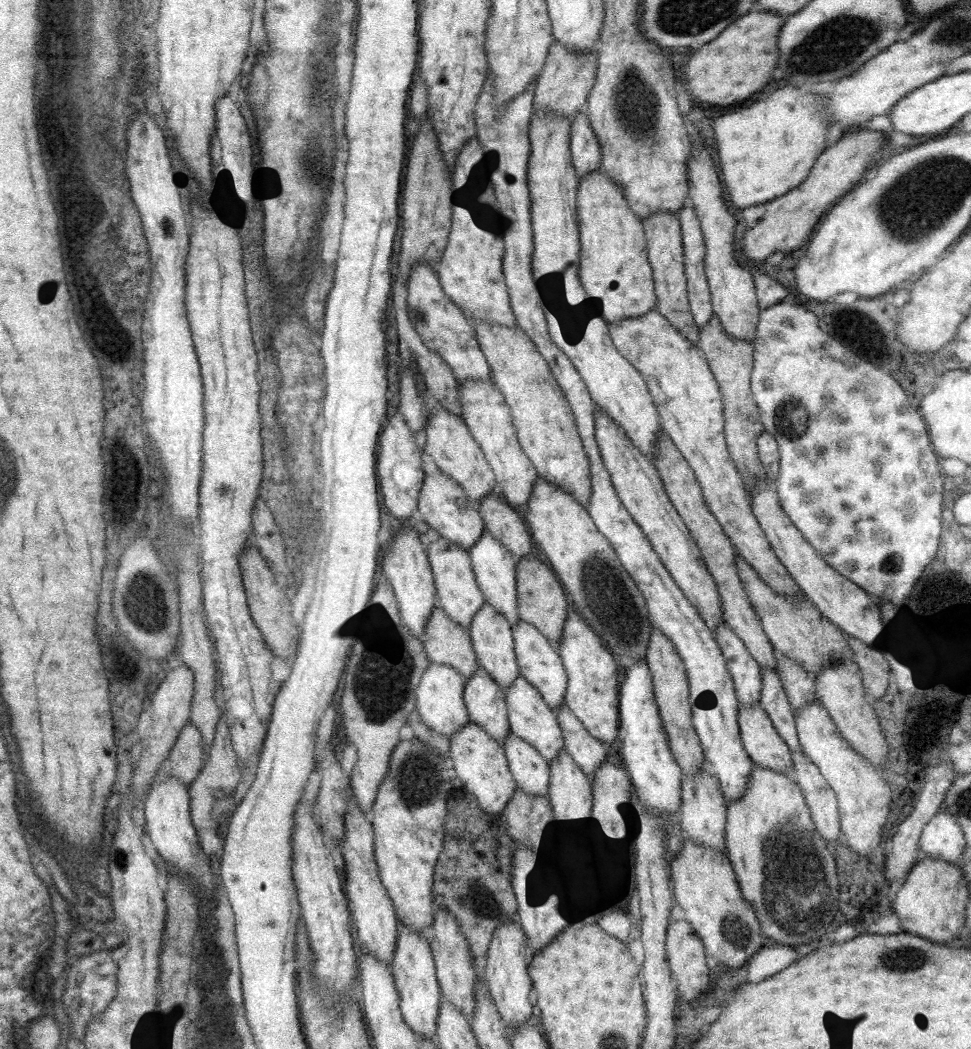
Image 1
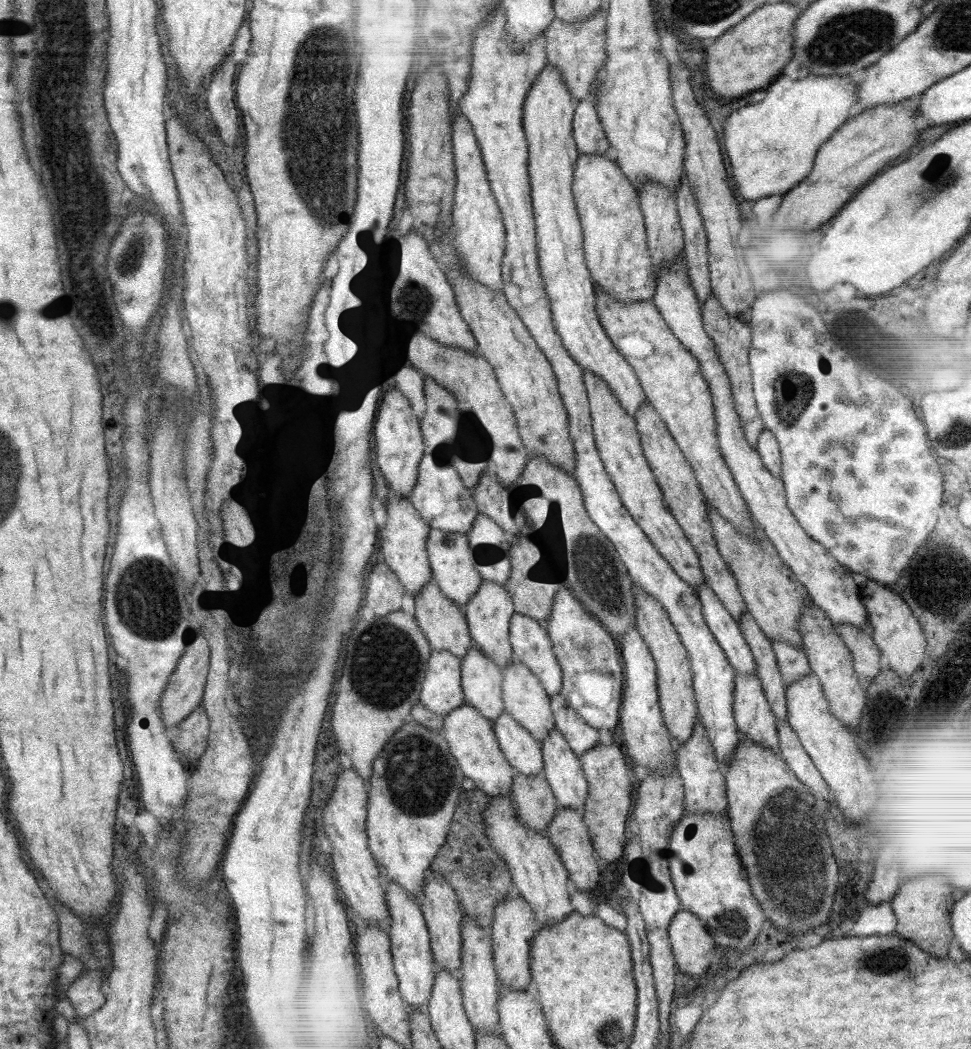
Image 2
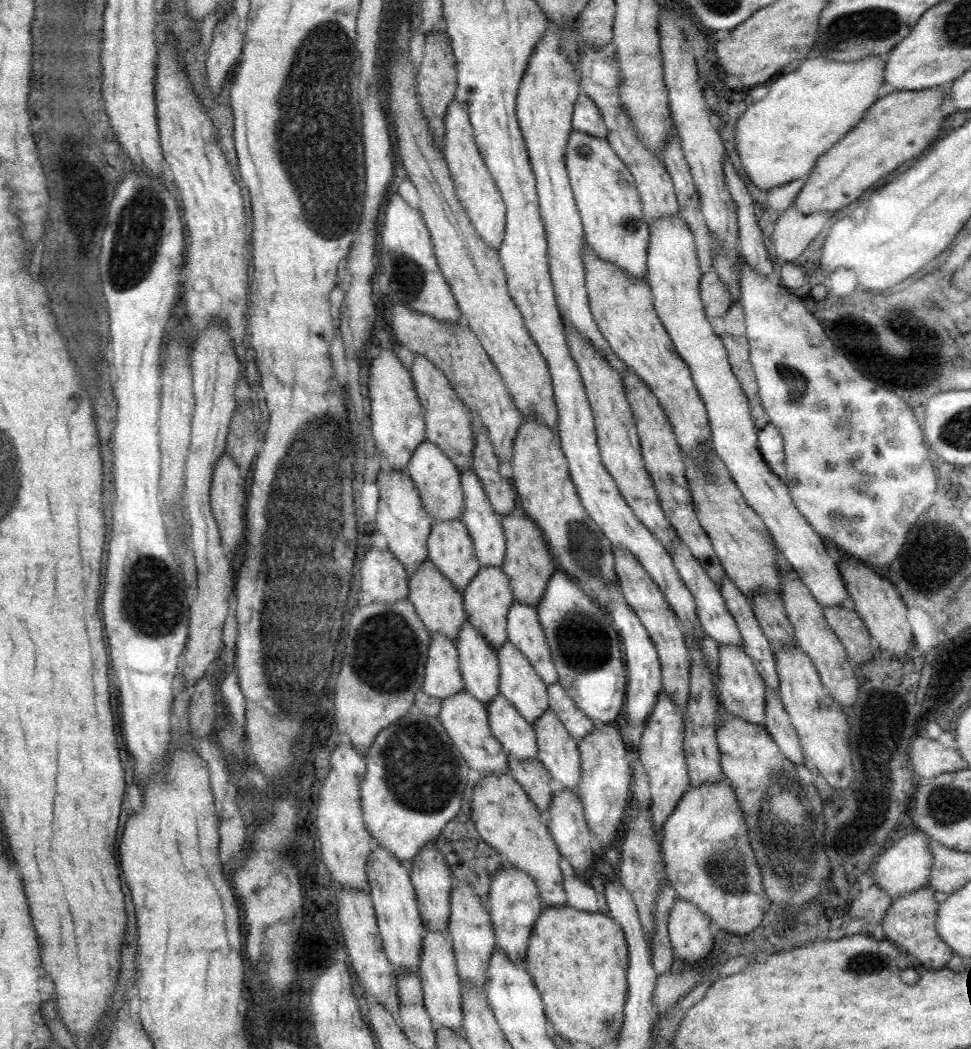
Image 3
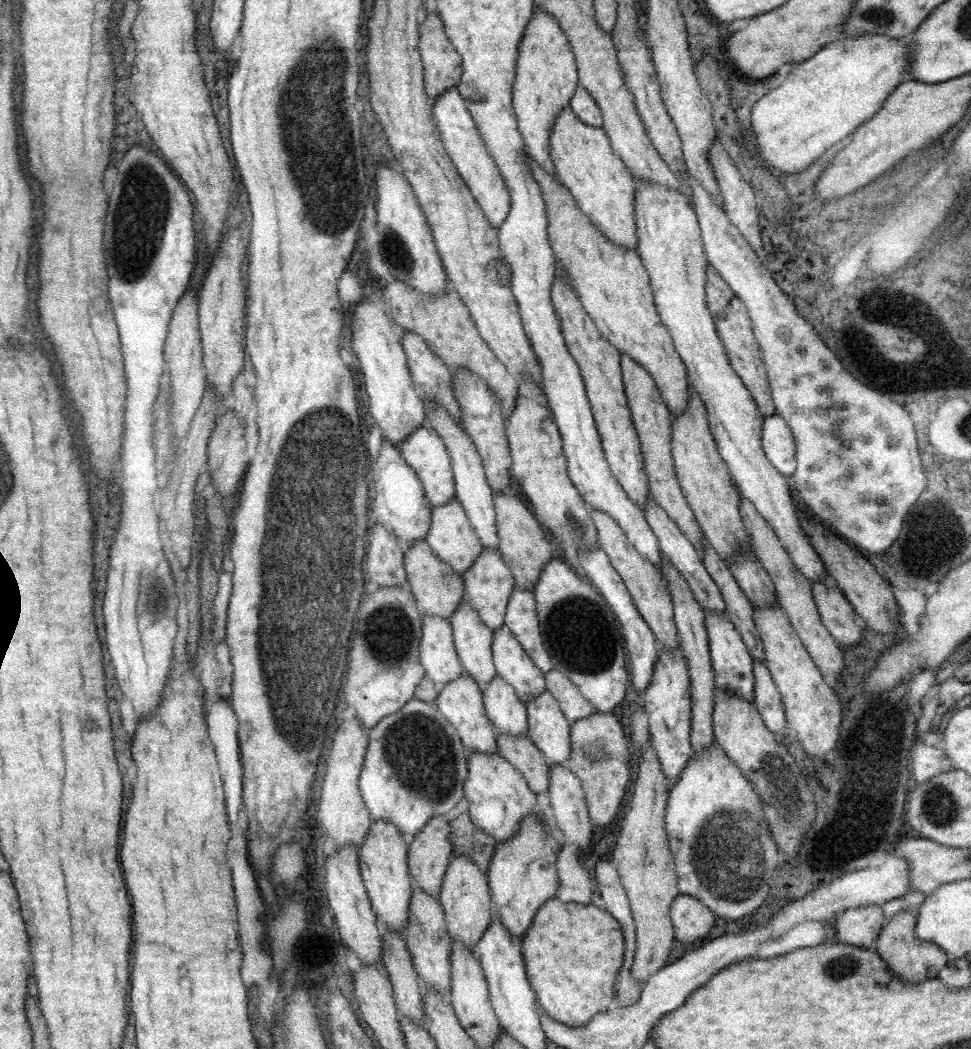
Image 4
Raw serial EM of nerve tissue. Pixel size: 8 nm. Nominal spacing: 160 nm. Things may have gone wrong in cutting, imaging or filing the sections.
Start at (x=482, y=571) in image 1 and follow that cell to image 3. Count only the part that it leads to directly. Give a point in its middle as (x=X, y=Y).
(x=483, y=523)

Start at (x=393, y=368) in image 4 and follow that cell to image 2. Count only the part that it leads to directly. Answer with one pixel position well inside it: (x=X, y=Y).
(x=399, y=442)

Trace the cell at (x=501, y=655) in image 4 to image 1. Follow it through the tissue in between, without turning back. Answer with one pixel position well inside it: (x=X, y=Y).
(x=529, y=718)

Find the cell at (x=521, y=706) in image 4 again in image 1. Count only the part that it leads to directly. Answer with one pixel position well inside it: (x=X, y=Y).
(x=531, y=772)

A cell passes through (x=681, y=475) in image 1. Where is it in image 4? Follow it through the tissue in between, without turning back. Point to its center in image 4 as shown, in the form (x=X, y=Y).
(x=652, y=420)

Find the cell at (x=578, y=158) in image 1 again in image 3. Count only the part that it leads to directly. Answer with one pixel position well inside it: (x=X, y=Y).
(x=586, y=119)

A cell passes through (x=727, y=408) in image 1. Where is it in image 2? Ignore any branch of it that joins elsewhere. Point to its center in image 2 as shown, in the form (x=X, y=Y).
(x=732, y=336)

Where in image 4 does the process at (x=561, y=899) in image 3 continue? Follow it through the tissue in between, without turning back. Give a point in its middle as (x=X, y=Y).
(x=498, y=797)

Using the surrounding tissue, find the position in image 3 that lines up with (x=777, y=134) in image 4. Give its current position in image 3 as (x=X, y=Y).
(x=777, y=134)

